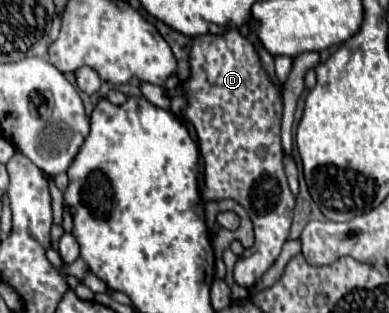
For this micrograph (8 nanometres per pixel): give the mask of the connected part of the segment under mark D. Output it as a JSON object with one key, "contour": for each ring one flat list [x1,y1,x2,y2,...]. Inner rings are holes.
{"contour":[[228,30,222,36,196,36,192,38,190,50,190,76,182,84,186,94,186,108,184,118,192,122,200,154,204,158,204,198,206,200,236,200,242,204,252,218,256,242,248,248,234,266,234,280,242,288,252,288,266,270,278,258,284,242,288,240,290,224,292,224,292,210,294,210,294,196,288,188,288,180,284,174,284,152,280,144,280,120,282,120,282,94,272,84,270,76,262,68,258,50,250,40,246,40,238,30]]}

